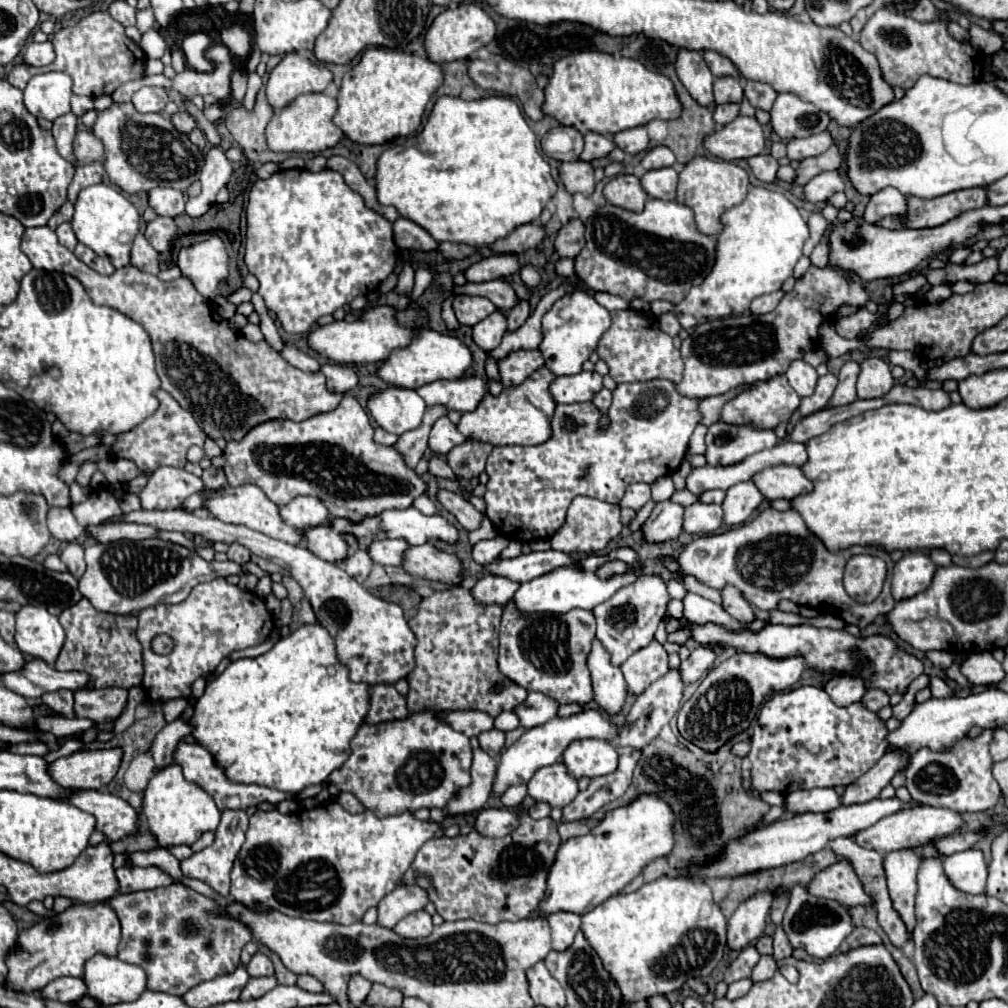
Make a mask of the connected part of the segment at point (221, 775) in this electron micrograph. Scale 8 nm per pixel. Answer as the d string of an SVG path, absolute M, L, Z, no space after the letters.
M180 742L178 748L176 748L176 754L174 754L174 760L182 766L186 778L190 778L190 782L198 782L198 786L202 786L216 802L216 806L220 810L226 810L226 808L240 808L240 810L246 810L248 806L258 806L262 802L270 802L270 804L278 804L282 800L296 800L296 794L290 794L290 792L280 792L280 790L274 790L274 788L266 788L266 786L250 786L250 784L236 784L236 782L230 782L226 772L216 764L214 756L200 744L186 744L186 742Z

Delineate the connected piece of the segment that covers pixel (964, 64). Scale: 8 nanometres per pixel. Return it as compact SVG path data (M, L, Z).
M880 8L874 16L868 18L860 32L860 44L864 50L872 52L880 66L884 80L890 86L902 86L904 90L912 88L916 80L924 74L944 78L958 84L970 84L980 80L982 64L976 58L970 42L958 42L948 34L948 28L940 20L918 22L910 16L894 14L888 8Z

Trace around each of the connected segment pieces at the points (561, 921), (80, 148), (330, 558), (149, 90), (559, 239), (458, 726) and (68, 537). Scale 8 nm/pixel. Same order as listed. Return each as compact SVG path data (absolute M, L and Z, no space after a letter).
M554 912L548 916L548 922L552 928L552 948L566 950L580 930L580 916L574 912Z
M82 130L76 134L74 152L76 152L78 164L88 164L104 158L104 144L94 136L92 130Z
M316 526L304 532L306 546L314 554L318 554L326 562L338 562L348 558L348 544L344 542L342 534L338 534L330 526Z
M144 86L132 96L132 104L138 112L162 112L168 102L168 92L158 86Z
M570 220L566 226L562 226L554 242L556 252L562 258L576 258L584 246L586 246L586 238L584 238L582 220Z
M474 710L442 712L442 718L446 718L446 722L450 722L450 726L454 726L454 730L458 730L470 738L494 728L494 718L490 714L474 712Z
M50 508L48 530L60 542L74 542L84 534L84 526L76 522L70 508Z

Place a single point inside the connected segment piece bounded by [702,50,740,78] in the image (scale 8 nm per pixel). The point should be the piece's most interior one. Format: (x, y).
(719, 66)

